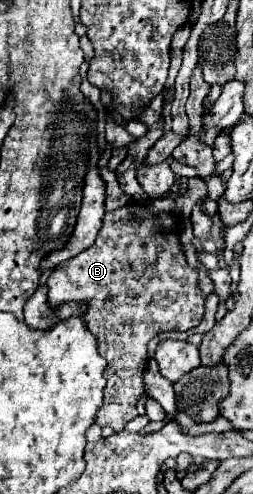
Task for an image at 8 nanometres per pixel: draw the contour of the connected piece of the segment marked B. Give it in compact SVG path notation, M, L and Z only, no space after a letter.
M131 205L105 213L97 241L89 249L81 251L81 255L65 261L65 265L57 265L47 279L47 287L49 303L53 307L65 301L89 301L89 311L83 315L83 319L87 321L91 333L97 337L101 355L107 359L107 385L103 393L103 405L97 411L95 421L101 427L109 425L115 431L121 431L127 421L137 417L135 405L145 393L143 371L147 367L147 343L163 331L189 331L197 327L205 313L205 295L197 285L197 269L187 263L181 249L179 217L167 211L157 217L141 219L133 213Z

